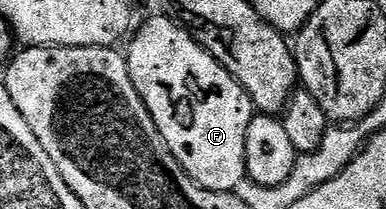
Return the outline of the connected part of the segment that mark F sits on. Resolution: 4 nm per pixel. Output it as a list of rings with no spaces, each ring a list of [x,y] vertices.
[[[170,16],[151,17],[139,30],[134,30],[130,38],[131,50],[126,50],[129,75],[137,95],[145,103],[153,123],[157,123],[169,151],[177,163],[202,189],[214,193],[229,193],[247,177],[245,159],[245,135],[253,116],[251,101],[245,97],[240,85],[235,83],[233,75],[219,65],[218,59],[206,53],[196,43],[195,38],[176,23]]]

